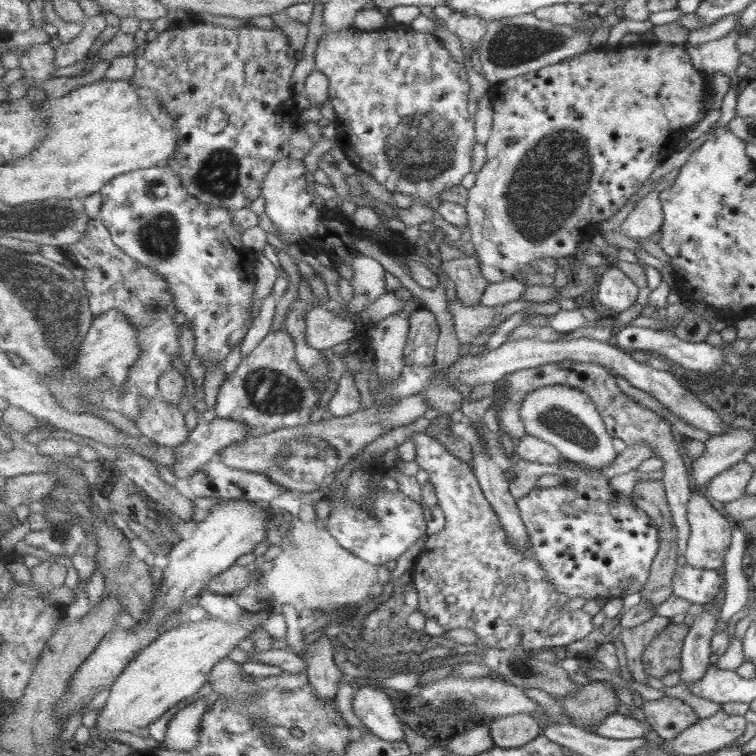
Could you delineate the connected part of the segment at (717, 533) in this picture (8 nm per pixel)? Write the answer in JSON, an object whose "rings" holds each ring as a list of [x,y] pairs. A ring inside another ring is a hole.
{"rings":[[[691,487],[686,506],[686,521],[689,532],[686,547],[683,551],[685,562],[692,567],[703,570],[716,570],[724,564],[724,556],[729,546],[732,522],[721,515],[718,506],[711,502],[702,490]]]}

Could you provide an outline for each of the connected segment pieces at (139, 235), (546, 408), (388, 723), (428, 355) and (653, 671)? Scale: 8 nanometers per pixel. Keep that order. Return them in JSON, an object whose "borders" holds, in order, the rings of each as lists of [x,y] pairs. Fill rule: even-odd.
{"borders":[[[[152,167],[147,169],[140,169],[132,171],[119,177],[115,177],[114,181],[109,182],[101,190],[102,206],[100,208],[99,219],[104,222],[104,226],[110,231],[115,245],[121,250],[124,250],[127,254],[131,255],[137,262],[141,262],[143,266],[150,268],[151,270],[158,272],[163,278],[166,278],[168,286],[171,288],[171,294],[175,295],[175,303],[179,306],[179,312],[184,314],[185,323],[193,328],[194,333],[194,354],[197,354],[201,358],[201,365],[205,368],[210,368],[214,362],[223,362],[237,346],[240,346],[240,342],[243,342],[243,338],[247,336],[251,324],[253,324],[253,318],[256,311],[253,309],[253,295],[255,295],[255,288],[257,288],[257,277],[255,274],[255,264],[257,264],[258,256],[251,248],[246,248],[241,242],[241,234],[237,234],[237,228],[233,226],[233,213],[227,208],[219,208],[217,206],[207,206],[203,202],[199,202],[197,198],[190,196],[182,182],[182,178],[175,170],[171,170],[169,167]]],[[[565,383],[538,388],[524,396],[519,414],[522,422],[525,423],[528,435],[553,444],[553,447],[557,448],[562,456],[569,461],[585,463],[595,470],[605,469],[606,466],[614,465],[614,462],[617,461],[618,454],[613,446],[613,436],[606,429],[606,423],[593,399],[583,389]]],[[[366,681],[363,686],[359,687],[359,691],[355,693],[353,700],[353,712],[365,724],[365,727],[374,735],[383,740],[395,742],[396,740],[406,740],[406,734],[403,723],[397,717],[395,704],[391,701],[391,696],[385,693],[385,689],[373,685]]],[[[415,309],[409,315],[410,331],[404,349],[407,366],[432,366],[436,364],[436,346],[440,337],[440,326],[435,314],[429,310]]],[[[674,619],[650,640],[645,649],[640,649],[644,675],[661,680],[667,673],[677,671],[681,665],[682,645],[688,632],[687,620]]]]}

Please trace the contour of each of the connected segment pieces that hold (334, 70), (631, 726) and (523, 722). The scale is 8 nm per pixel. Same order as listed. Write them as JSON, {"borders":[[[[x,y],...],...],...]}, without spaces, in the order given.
{"borders":[[[[404,23],[393,24],[377,31],[363,31],[357,28],[343,29],[340,31],[325,31],[319,38],[314,56],[315,68],[327,75],[330,80],[329,94],[330,103],[335,112],[335,121],[337,123],[338,144],[343,150],[346,158],[356,169],[365,170],[365,172],[377,178],[377,182],[385,186],[391,193],[403,193],[411,195],[415,201],[421,201],[431,207],[435,207],[435,201],[441,200],[441,192],[449,191],[453,187],[461,185],[463,178],[472,172],[474,148],[479,142],[475,138],[476,118],[468,109],[470,101],[470,92],[472,89],[470,83],[470,74],[466,69],[467,65],[455,60],[449,50],[443,46],[441,39],[431,33],[419,32]]],[[[613,714],[607,717],[601,725],[583,725],[581,728],[615,740],[641,738],[650,730],[646,722],[639,722],[623,714]]],[[[519,713],[498,718],[491,722],[491,736],[501,748],[519,748],[543,734],[537,720],[528,713]]]]}

